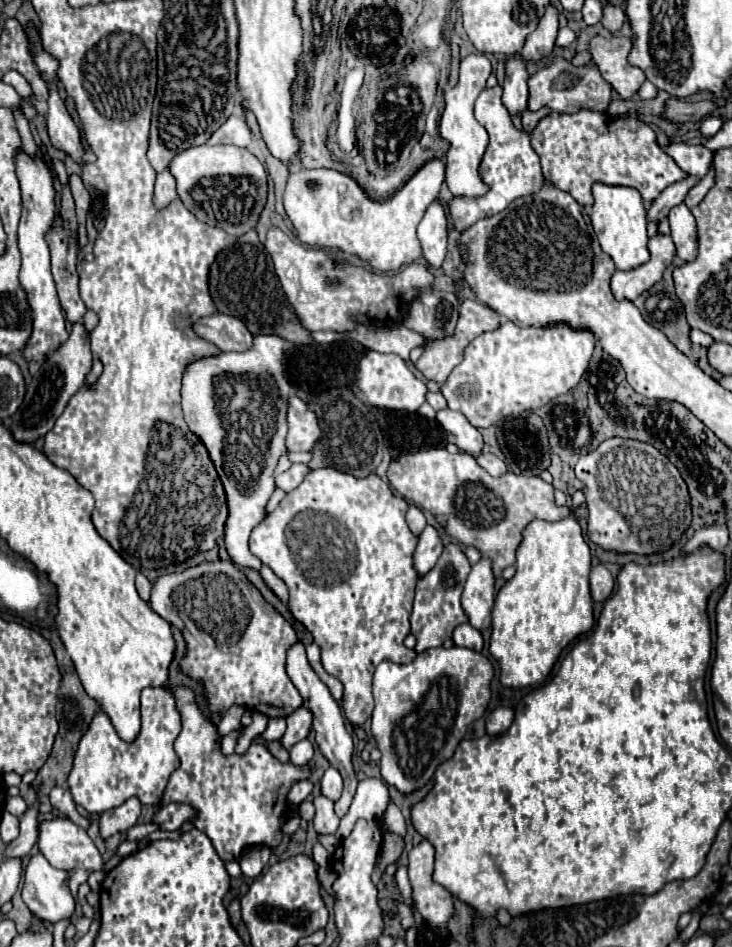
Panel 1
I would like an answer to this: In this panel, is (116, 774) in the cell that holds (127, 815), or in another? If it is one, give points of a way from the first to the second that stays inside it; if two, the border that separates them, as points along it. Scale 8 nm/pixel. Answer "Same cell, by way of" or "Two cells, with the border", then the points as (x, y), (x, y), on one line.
Two cells, with the border (100, 815), (103, 812), (117, 808), (117, 806), (121, 806), (121, 804), (124, 804), (132, 797), (137, 797), (142, 805)

